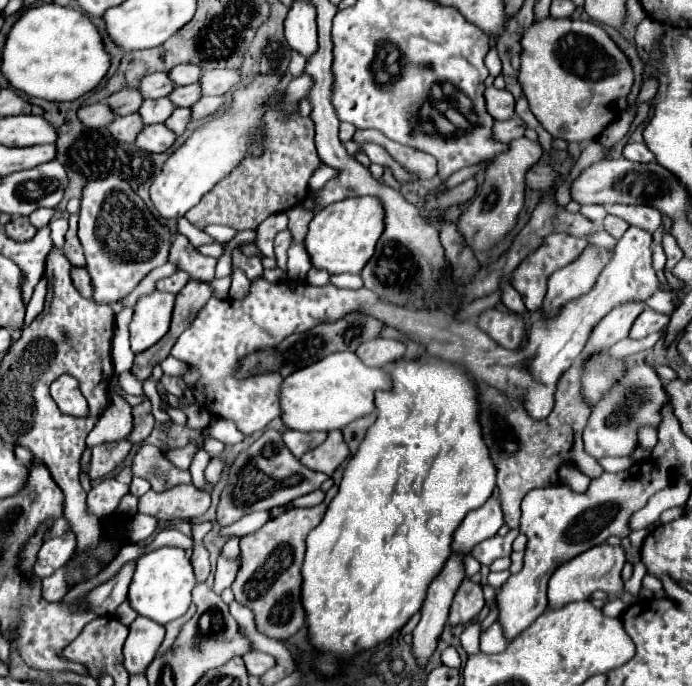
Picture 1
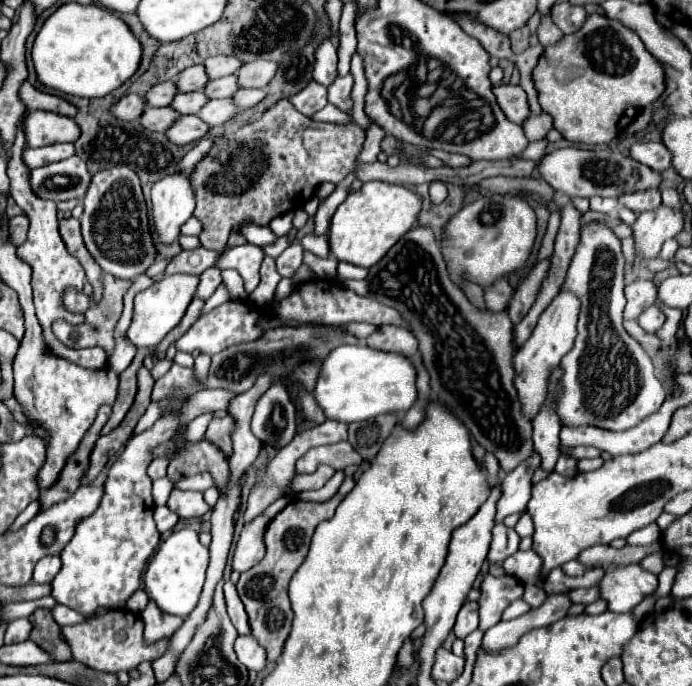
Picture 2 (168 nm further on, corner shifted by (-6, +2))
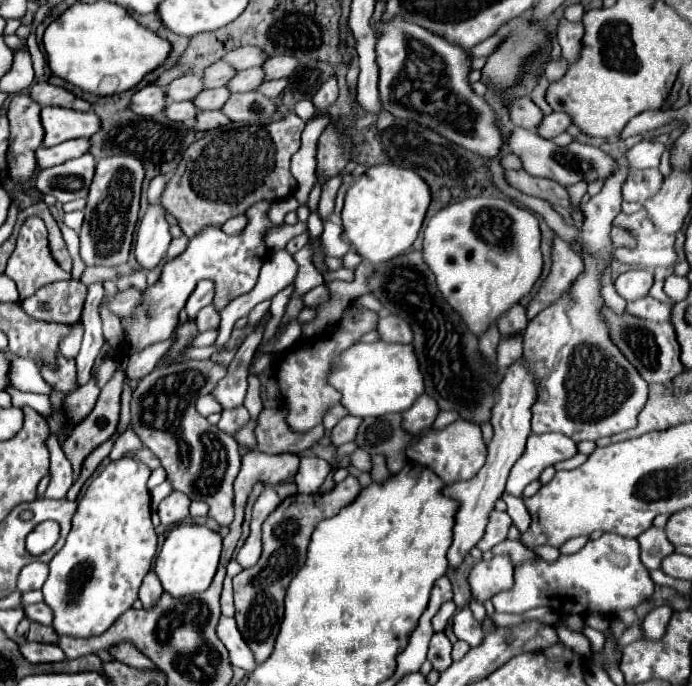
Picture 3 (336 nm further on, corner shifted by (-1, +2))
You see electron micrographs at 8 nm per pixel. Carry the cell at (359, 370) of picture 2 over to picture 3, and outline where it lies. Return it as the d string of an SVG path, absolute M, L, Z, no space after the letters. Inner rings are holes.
M383 340L373 344L357 342L343 352L333 362L329 384L343 394L341 404L349 410L349 414L361 418L405 412L425 392L419 360L415 360L415 348L411 348L411 344L389 344Z

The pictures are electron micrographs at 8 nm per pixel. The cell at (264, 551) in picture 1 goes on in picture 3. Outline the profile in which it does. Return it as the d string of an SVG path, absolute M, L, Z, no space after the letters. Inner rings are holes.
M347 476L341 484L337 484L331 492L323 494L291 494L287 496L277 510L263 522L263 552L255 566L243 570L233 578L235 588L235 620L237 628L253 650L255 662L265 662L271 652L275 638L279 634L279 626L283 620L283 598L289 582L303 568L307 560L307 546L315 526L339 514L345 506L349 506L361 492L361 484L355 476Z

